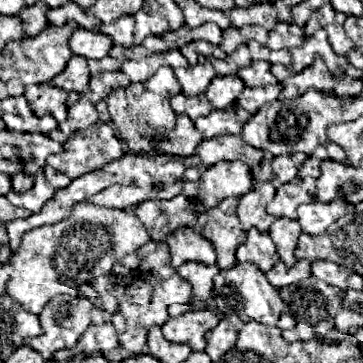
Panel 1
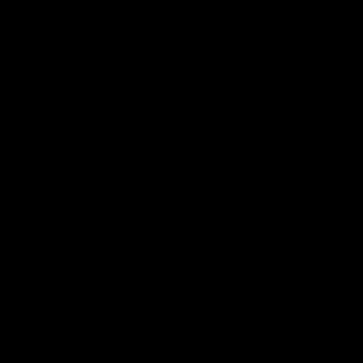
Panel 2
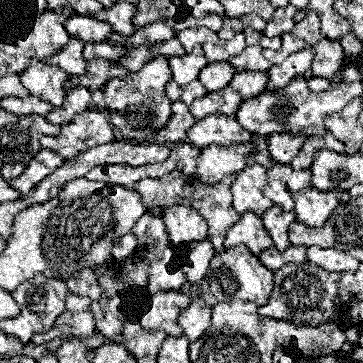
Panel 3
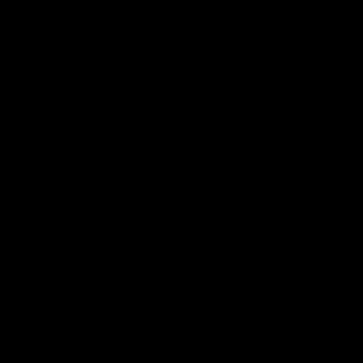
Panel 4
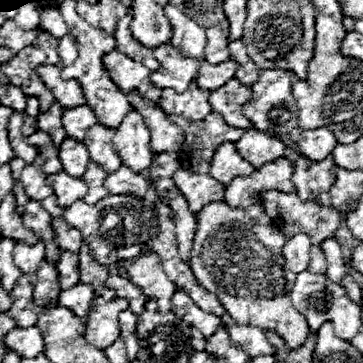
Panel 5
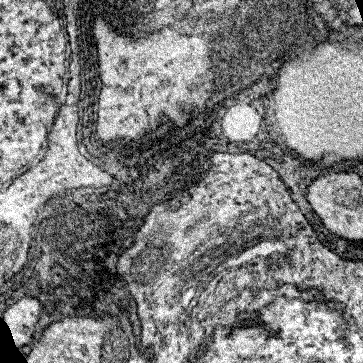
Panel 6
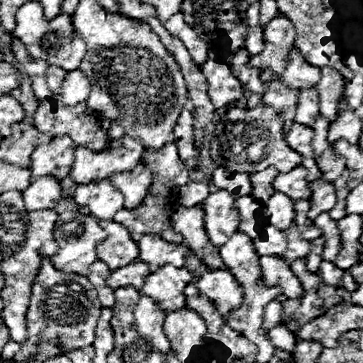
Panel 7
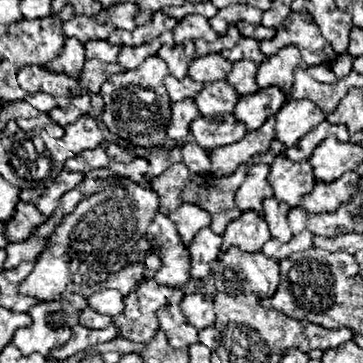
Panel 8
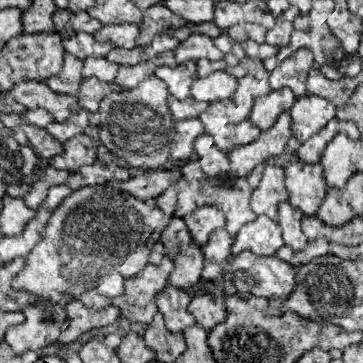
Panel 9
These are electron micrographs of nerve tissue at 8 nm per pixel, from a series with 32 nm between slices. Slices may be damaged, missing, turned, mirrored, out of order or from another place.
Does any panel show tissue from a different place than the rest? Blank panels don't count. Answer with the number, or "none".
6

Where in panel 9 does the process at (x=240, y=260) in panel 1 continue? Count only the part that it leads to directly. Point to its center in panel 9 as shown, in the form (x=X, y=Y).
(x=264, y=237)

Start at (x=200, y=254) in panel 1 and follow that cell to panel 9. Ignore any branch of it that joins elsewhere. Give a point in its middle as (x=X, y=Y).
(x=203, y=222)

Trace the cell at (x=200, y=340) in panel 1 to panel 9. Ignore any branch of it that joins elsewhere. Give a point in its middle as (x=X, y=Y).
(x=173, y=303)

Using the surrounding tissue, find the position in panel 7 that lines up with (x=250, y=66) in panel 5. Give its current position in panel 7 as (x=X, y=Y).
(x=96, y=279)

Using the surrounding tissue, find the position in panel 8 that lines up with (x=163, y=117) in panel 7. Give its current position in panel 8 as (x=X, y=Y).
(x=123, y=194)

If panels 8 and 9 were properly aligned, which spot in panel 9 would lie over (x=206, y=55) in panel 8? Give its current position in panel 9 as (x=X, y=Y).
(x=211, y=74)

